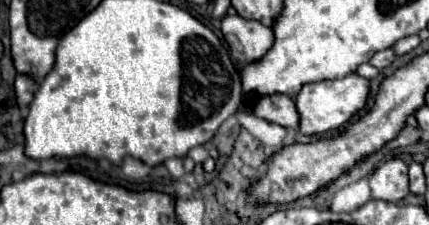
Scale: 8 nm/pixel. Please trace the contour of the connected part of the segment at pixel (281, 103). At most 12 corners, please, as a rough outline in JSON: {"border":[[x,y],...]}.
{"border":[[284,93],[258,97],[252,115],[298,129],[298,111]]}

